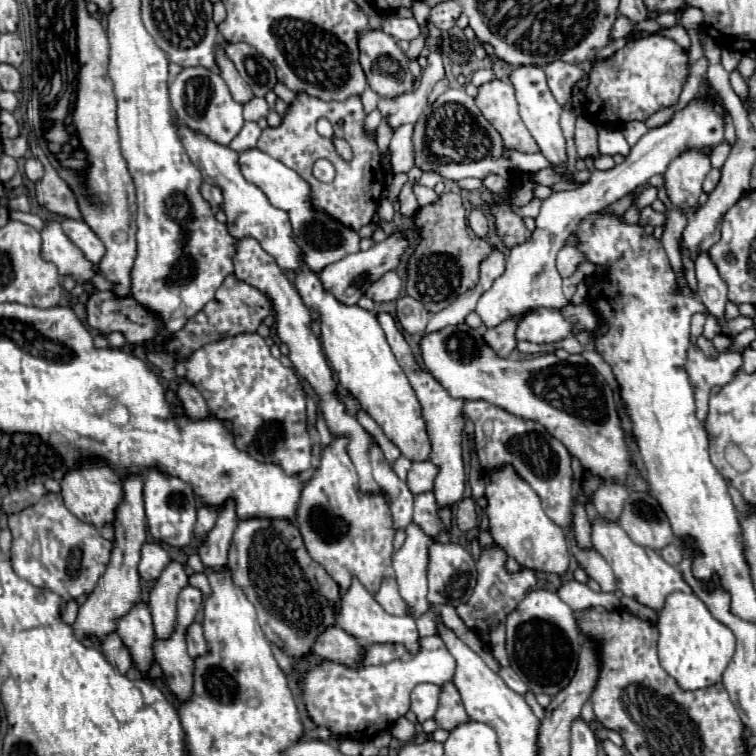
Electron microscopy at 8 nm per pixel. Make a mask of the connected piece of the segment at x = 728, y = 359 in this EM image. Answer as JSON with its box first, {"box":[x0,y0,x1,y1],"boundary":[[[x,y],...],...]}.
{"box":[685,334,743,422],"boundary":[[[717,334],[713,340],[713,346],[717,350],[717,358],[705,356],[701,348],[695,344],[687,350],[687,362],[685,372],[691,380],[693,392],[695,392],[695,416],[703,422],[707,416],[707,400],[709,392],[713,388],[723,388],[729,384],[737,370],[743,366],[743,354],[741,350],[733,350],[733,338],[725,334]]]}

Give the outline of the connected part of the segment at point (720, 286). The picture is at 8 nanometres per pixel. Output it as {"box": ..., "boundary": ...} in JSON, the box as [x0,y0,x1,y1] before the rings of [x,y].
{"box":[695,254,727,320],"boundary":[[[699,254],[699,258],[695,260],[695,272],[699,282],[697,296],[713,316],[723,320],[723,310],[727,304],[727,284],[719,278],[709,254]]]}

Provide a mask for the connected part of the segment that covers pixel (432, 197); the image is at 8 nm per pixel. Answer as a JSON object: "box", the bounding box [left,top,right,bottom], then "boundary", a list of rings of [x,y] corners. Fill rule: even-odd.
{"box":[415,184,437,206],"boundary":[[[415,184],[415,196],[417,196],[417,202],[419,202],[419,206],[427,206],[427,204],[433,204],[433,202],[437,202],[437,194],[435,194],[435,190],[431,190],[431,188],[425,188],[425,186],[419,186],[419,184]]]}

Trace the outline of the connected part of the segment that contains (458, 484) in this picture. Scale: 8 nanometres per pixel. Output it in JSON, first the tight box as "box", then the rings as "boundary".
{"box":[377,312,465,506],"boundary":[[[383,312],[383,314],[377,314],[377,320],[381,324],[381,328],[385,330],[385,336],[387,336],[387,342],[395,354],[395,358],[399,360],[403,372],[407,374],[421,406],[423,406],[423,416],[427,420],[427,428],[429,428],[429,436],[431,436],[431,444],[433,444],[433,450],[431,450],[431,462],[439,466],[439,474],[435,478],[435,498],[437,498],[437,504],[439,506],[451,506],[453,502],[459,502],[463,498],[463,488],[465,488],[465,470],[463,470],[463,456],[461,456],[461,432],[463,432],[463,426],[465,426],[465,414],[463,414],[463,402],[465,400],[455,400],[447,394],[447,390],[443,390],[443,386],[439,386],[439,382],[425,370],[421,370],[411,354],[411,348],[409,344],[405,342],[403,334],[397,330],[395,326],[395,320]]]}

